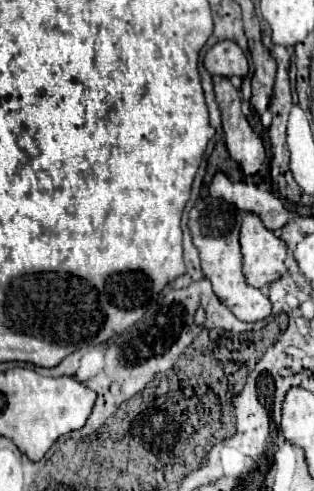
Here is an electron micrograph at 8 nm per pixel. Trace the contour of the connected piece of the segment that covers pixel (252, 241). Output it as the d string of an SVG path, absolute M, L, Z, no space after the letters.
M245 215L239 241L243 253L243 273L251 287L265 287L287 273L285 241L269 231L259 215Z

